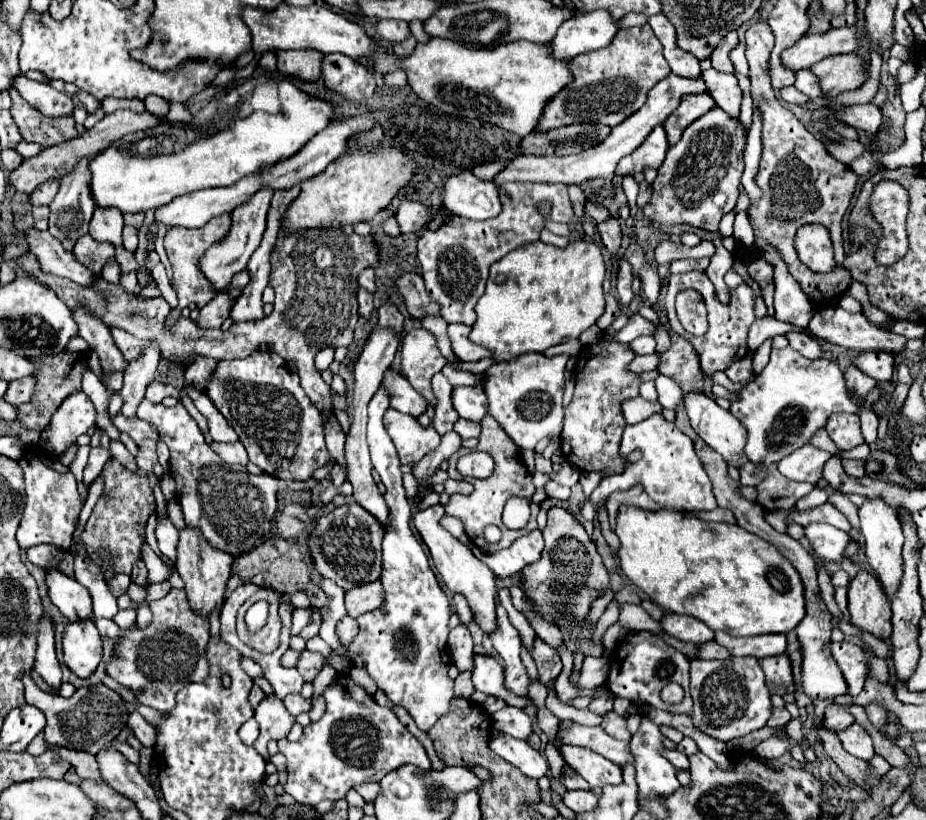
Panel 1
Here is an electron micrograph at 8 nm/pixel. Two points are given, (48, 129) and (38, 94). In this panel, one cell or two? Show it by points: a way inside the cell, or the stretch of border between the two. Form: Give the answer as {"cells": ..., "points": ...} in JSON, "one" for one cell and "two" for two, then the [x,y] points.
{"cells":"two","points":[[14,89],[19,91],[19,94],[30,104],[30,107],[38,110],[43,116],[57,119],[58,117],[73,115]]}

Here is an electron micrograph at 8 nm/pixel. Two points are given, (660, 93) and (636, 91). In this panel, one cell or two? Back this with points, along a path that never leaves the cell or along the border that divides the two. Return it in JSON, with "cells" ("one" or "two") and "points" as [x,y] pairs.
{"cells":"two","points":[[617,126],[617,124],[621,124],[623,120],[628,119],[637,110],[640,110],[648,100],[648,93],[651,91],[651,88],[671,73]]}

